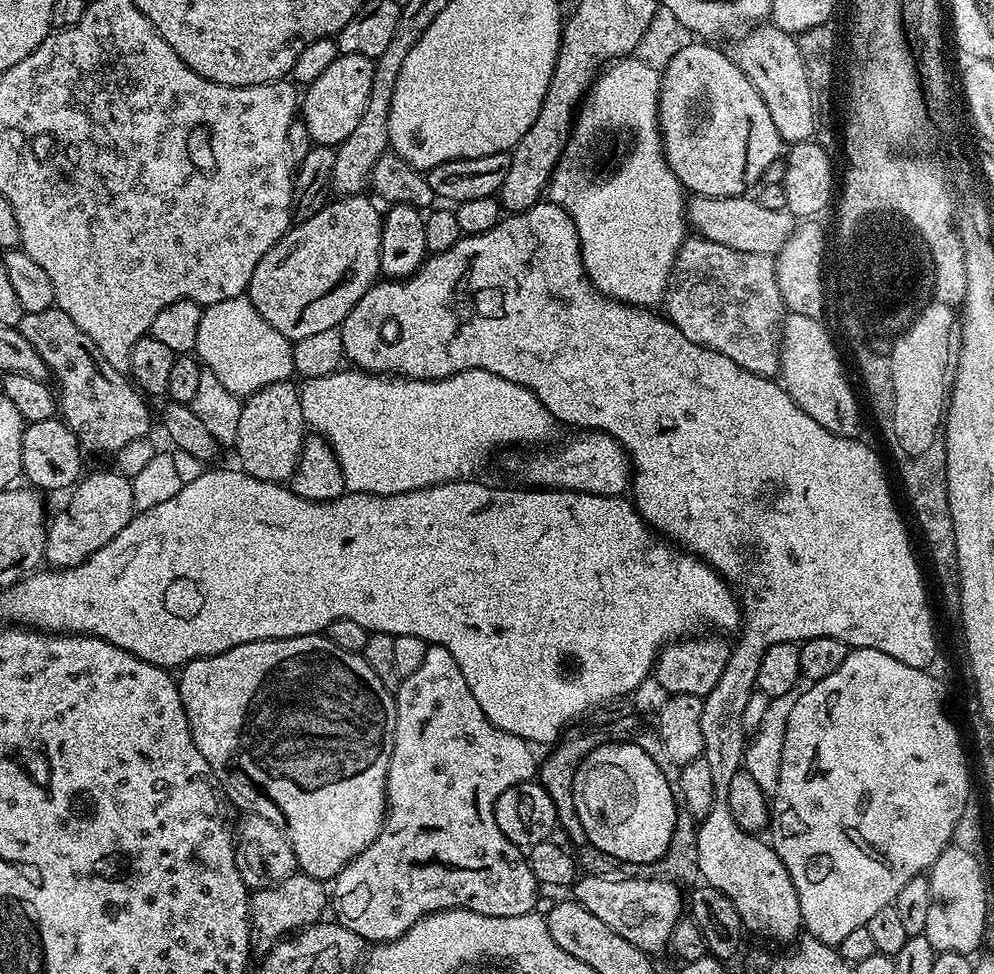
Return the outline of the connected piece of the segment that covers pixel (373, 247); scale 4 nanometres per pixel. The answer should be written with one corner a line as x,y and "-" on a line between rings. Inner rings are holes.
367,195
346,196
336,198
336,201
325,203
322,210
318,210
313,216
301,219
295,226
289,227
288,233
275,244
270,251
262,258
262,262
258,262
258,266
254,266
254,274
248,283
248,291
246,293
250,303
254,309
258,310
260,315
264,316
266,322
283,334
290,341
298,341
302,338
310,338
310,334
318,334
322,330
330,330
343,324
346,314
350,314
350,310
358,302
358,298
362,298
362,294
366,294
366,290
377,283
380,276
380,239
382,238
382,219
381,209
376,209
370,201
367,200

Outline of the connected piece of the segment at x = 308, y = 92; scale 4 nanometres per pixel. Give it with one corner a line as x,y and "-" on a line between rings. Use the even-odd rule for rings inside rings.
341,54
312,84
303,89
298,104
298,116
304,120
313,145
339,146
358,126
362,114
366,114
366,102
370,102
370,86
374,86
374,61
362,54

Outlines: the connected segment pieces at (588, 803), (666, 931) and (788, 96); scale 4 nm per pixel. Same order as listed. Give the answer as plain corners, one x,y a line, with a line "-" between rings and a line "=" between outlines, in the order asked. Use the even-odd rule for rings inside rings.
635,742
606,743
590,750
583,761
577,767
577,773
574,774
574,806
578,806
578,818
582,818
582,826
586,830
588,844
597,847
613,857
616,862
624,864
652,864
660,862
667,854
667,848
670,846
671,835
674,834
676,820
676,802
674,790
666,782
662,771
655,765
654,759
=
581,875
571,885
571,899
578,901
594,918
606,922
614,934
622,934
626,942
630,942
641,952
657,954
669,947
674,926
682,918
686,908
686,900
671,879
664,880
612,880
611,875
=
764,22
759,26
749,27
740,38
730,48
732,61
738,66
738,70
742,70
742,74
746,74
754,90
758,90
762,102
766,102
766,110
770,110
774,130
778,130
781,141
788,146
811,141
816,134
817,107
810,84
806,80
797,37
793,33
783,32
771,22

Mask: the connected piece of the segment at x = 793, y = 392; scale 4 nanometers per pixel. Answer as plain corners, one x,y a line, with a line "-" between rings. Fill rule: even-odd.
793,312
785,315
780,334
780,371
779,379
784,389
794,398
794,402
818,426
826,426
835,436
859,437
860,404
856,392
844,373
840,352
832,341
832,336
823,328
823,323
814,318
806,318

